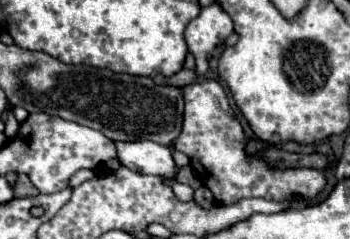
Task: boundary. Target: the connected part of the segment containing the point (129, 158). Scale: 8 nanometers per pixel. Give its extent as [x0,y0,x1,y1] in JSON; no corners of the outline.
[117,140,177,180]

